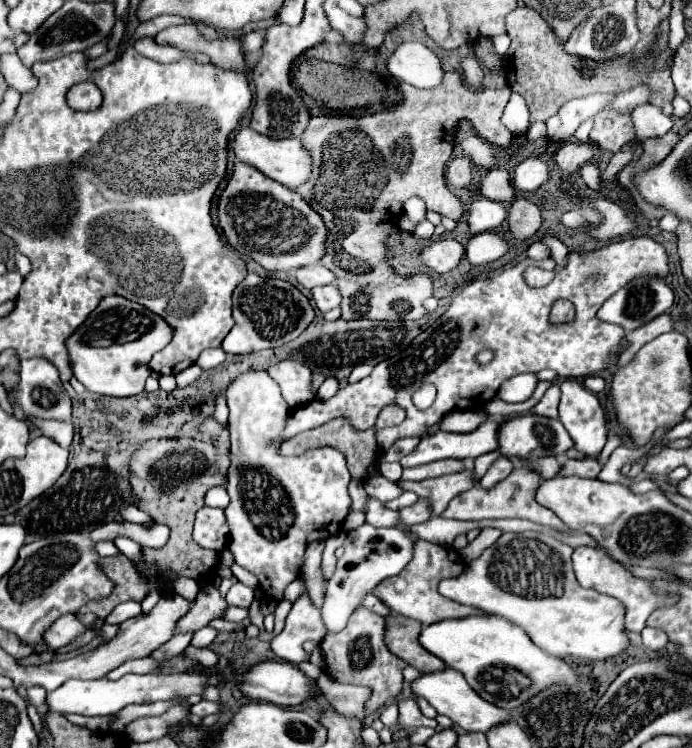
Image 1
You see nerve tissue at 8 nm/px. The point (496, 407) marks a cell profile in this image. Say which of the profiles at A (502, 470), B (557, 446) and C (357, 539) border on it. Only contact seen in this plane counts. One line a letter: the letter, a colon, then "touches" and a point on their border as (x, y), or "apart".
A: apart
B: touches (515, 414)
C: apart

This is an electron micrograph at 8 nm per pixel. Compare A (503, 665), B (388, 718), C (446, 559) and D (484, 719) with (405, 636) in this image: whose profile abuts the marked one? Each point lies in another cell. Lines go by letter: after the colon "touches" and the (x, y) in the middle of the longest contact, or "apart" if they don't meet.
A: touches (428, 650)
B: apart
C: touches (407, 617)
D: touches (433, 671)

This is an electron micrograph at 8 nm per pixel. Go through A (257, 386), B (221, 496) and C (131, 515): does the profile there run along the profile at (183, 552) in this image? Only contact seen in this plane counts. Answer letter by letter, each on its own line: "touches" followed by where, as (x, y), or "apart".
A: touches (227, 468)
B: touches (208, 490)
C: touches (147, 513)

